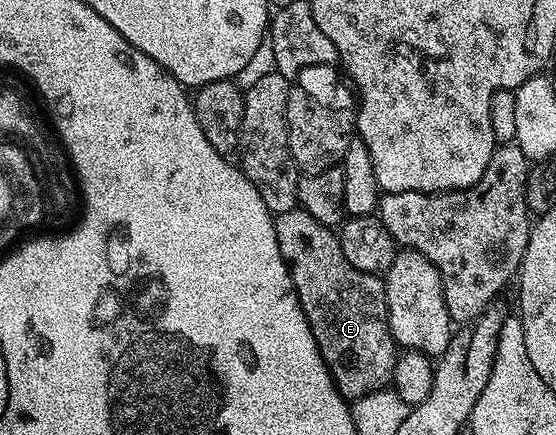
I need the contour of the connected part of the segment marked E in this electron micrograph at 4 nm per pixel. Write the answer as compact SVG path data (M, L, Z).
M296 205L289 213L274 216L274 220L281 257L291 269L291 280L299 294L299 304L302 305L309 321L309 329L322 350L323 360L335 378L335 386L348 401L384 390L392 382L397 358L397 344L387 323L386 282L380 276L353 269L353 265L345 261L345 253L341 253L338 234L317 221L317 217L303 210L302 206Z

